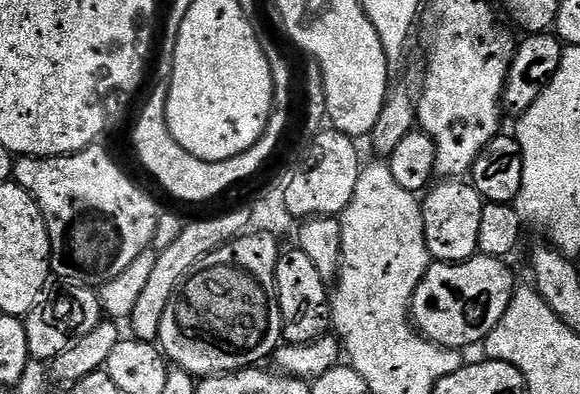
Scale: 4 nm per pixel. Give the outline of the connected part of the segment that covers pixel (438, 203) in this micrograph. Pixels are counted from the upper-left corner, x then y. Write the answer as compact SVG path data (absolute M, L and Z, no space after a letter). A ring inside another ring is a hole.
M462 179L439 180L421 198L421 202L422 218L424 219L424 239L431 258L435 262L467 261L469 257L473 257L478 253L480 215L482 214L484 202L482 196L475 191L473 184Z

